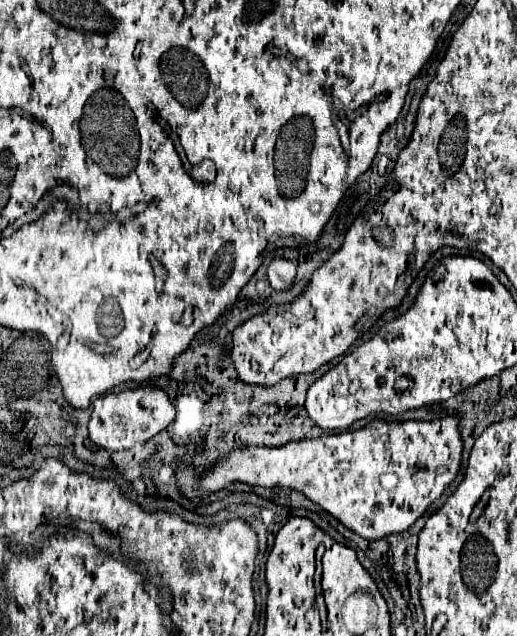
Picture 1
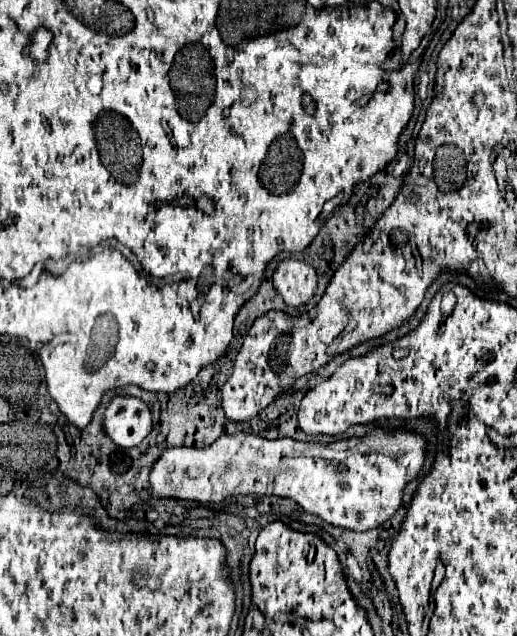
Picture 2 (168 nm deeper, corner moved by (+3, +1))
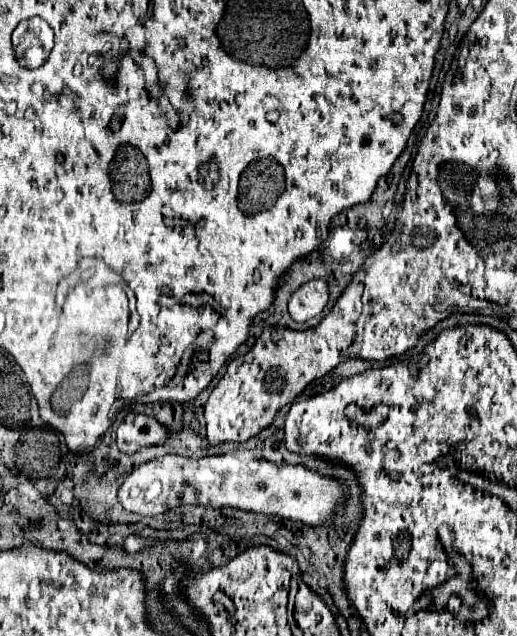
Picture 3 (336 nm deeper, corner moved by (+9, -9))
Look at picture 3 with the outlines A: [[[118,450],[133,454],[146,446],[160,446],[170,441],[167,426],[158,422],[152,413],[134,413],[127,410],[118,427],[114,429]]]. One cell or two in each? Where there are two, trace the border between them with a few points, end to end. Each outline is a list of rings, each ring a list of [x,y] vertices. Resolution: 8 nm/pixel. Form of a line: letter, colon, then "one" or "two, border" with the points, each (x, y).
A: one

